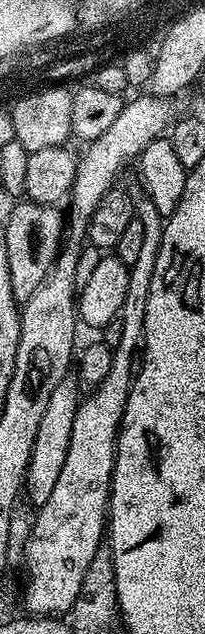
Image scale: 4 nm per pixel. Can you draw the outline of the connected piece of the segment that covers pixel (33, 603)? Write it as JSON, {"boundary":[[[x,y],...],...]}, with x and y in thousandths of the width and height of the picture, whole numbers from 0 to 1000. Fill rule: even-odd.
{"boundary":[[[649,282],[610,287],[605,297],[654,322],[654,341],[702,352],[702,383],[663,415],[629,420],[624,461],[605,464],[605,478],[585,495],[605,509],[605,522],[585,528],[585,541],[551,546],[556,565],[546,579],[527,579],[527,591],[439,620],[395,628],[371,648],[371,662],[351,666],[351,699],[332,705],[332,719],[312,722],[312,738],[293,743],[293,756],[273,756],[273,768],[254,768],[254,781],[234,793],[180,798],[185,817],[166,822],[166,836],[127,847],[127,861],[107,866],[107,885],[127,890],[127,924],[107,929],[107,948],[127,953],[122,965],[190,973],[259,973],[337,968],[371,951],[371,938],[390,938],[390,920],[410,920],[410,901],[429,901],[429,888],[449,888],[449,875],[468,875],[483,861],[507,856],[507,842],[527,834],[527,798],[537,793],[537,757],[556,754],[556,718],[576,700],[576,672],[595,669],[605,642],[624,636],[634,607],[663,587],[663,558],[683,550],[702,497],[722,491],[722,459],[741,453],[741,434],[761,421],[761,402],[790,382],[790,356],[800,338],[761,333],[761,320],[712,308],[688,284]]]}

